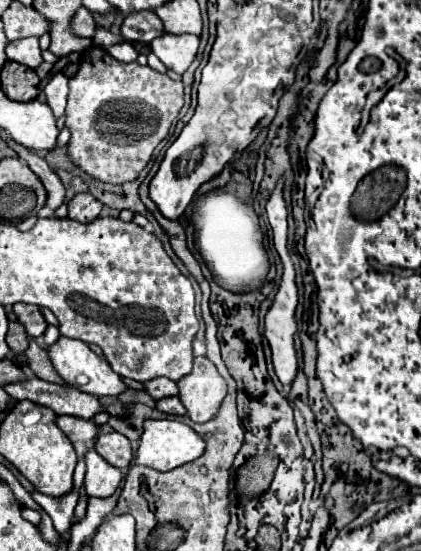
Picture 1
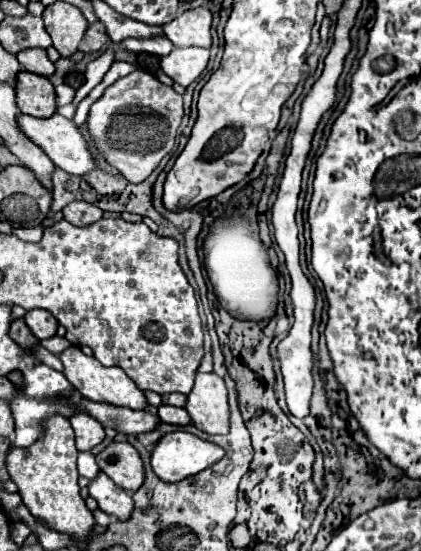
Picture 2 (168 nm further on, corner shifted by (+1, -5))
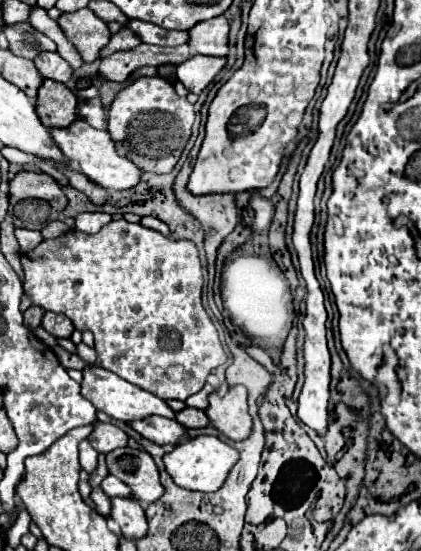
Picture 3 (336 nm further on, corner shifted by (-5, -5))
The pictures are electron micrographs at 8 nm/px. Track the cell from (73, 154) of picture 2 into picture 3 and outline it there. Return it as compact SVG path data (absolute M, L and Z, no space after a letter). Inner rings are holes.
M76 120L70 128L52 130L52 138L56 138L56 144L60 146L60 150L68 154L72 162L76 162L78 170L84 172L96 184L108 190L128 190L140 182L140 176L142 176L140 168L134 162L130 162L126 156L120 156L116 152L114 140L110 138L108 130L96 130L86 120Z

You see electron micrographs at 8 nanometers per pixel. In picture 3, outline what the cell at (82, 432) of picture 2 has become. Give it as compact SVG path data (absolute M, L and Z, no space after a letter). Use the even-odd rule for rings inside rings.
M96 422L94 424L96 430L90 434L90 442L92 442L92 448L98 450L100 454L108 454L116 448L122 448L128 444L128 436L124 430L120 430L116 424L102 424L102 422Z

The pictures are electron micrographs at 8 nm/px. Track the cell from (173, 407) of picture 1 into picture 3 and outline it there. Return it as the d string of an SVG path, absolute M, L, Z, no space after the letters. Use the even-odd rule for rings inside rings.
M184 408L182 412L176 414L176 420L186 428L206 428L210 424L206 412L198 408Z

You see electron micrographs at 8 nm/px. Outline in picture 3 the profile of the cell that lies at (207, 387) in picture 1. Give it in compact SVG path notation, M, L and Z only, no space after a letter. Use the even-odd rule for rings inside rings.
M244 386L228 388L222 398L218 396L218 392L214 392L206 414L212 426L230 440L244 440L252 432L252 416L248 414L248 392Z

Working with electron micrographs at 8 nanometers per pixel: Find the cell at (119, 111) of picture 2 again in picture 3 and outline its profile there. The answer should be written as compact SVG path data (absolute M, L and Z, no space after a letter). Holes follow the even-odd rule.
M140 78L124 88L108 110L108 132L120 154L136 162L144 172L170 172L192 134L194 106L180 98L164 78Z

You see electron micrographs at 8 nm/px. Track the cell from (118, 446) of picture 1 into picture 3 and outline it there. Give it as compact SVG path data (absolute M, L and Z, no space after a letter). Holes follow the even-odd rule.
M116 448L106 454L106 466L108 472L128 484L142 502L156 502L164 494L158 468L152 456L144 450Z

